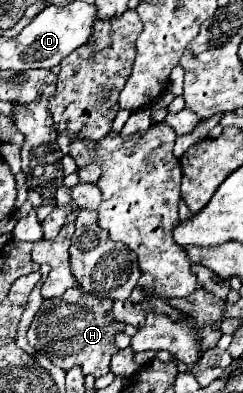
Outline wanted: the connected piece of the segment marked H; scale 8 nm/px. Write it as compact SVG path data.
M78 285L70 287L62 297L44 299L28 329L28 341L38 353L46 355L64 371L80 367L84 375L102 377L110 371L110 359L118 351L114 335L124 331L124 325L112 317L112 303L112 299L94 297Z

